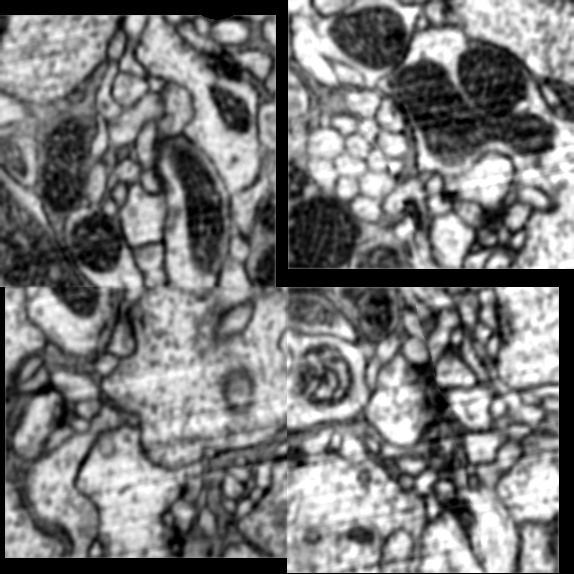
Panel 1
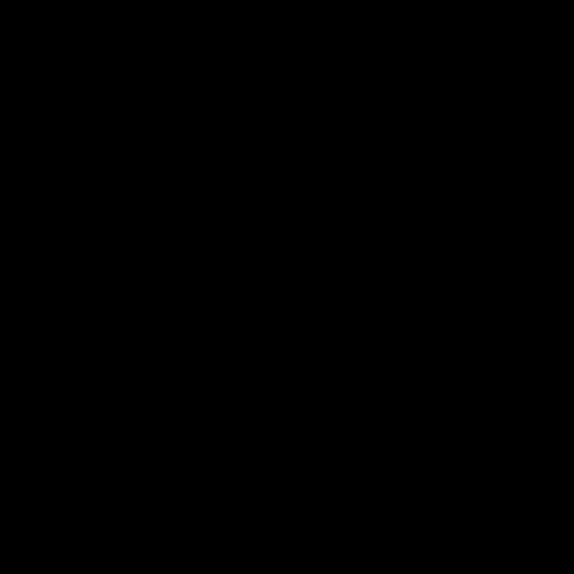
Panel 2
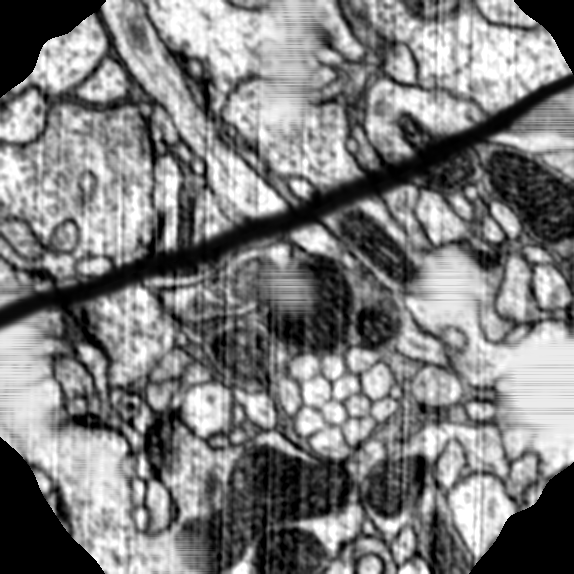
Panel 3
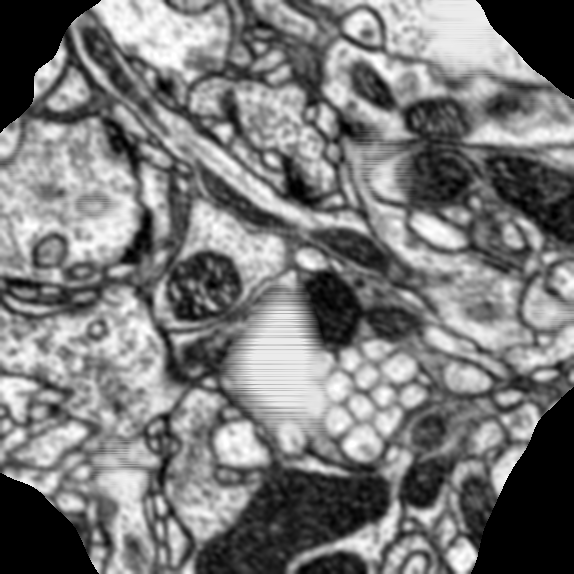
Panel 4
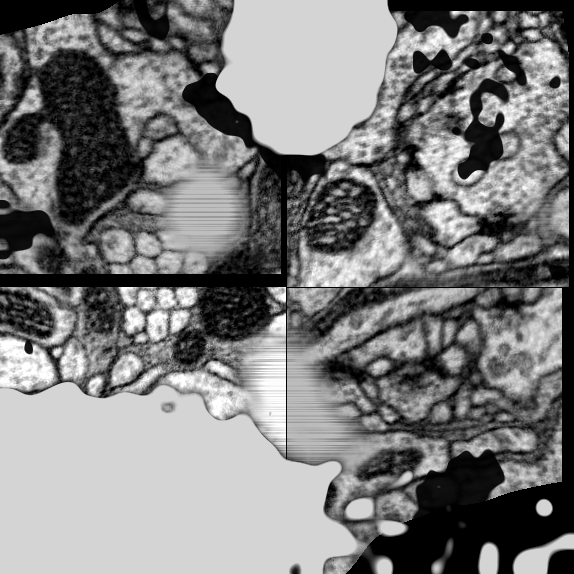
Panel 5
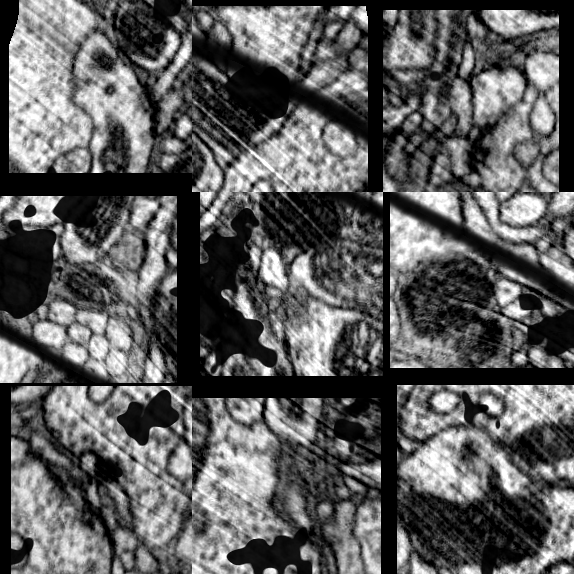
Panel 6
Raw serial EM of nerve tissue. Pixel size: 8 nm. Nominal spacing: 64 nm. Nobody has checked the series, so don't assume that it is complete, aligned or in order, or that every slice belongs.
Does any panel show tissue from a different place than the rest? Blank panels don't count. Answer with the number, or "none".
none

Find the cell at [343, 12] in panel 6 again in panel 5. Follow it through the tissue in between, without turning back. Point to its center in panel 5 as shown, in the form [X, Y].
[111, 36]

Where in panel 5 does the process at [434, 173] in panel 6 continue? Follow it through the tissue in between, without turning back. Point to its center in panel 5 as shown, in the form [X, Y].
[524, 244]

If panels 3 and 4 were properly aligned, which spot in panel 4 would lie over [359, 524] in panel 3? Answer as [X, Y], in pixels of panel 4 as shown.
[402, 525]

